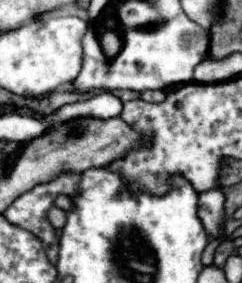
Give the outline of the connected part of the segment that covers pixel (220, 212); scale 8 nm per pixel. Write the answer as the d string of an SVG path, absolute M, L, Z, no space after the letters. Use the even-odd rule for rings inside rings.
M210 189L200 193L198 201L198 215L204 223L206 233L210 239L220 239L220 233L224 229L224 191L222 189Z

